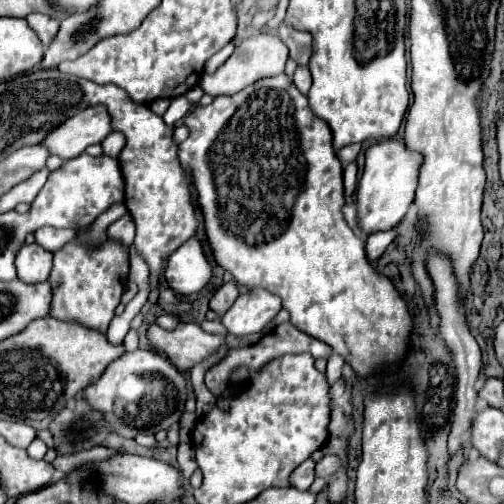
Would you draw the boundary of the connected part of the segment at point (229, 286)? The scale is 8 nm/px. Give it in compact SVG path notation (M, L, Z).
M227 282L227 284L223 284L223 286L213 294L213 298L211 298L211 302L209 302L209 308L211 308L213 312L217 312L217 318L221 320L221 316L233 306L233 302L237 300L237 296L239 296L237 286L235 286L233 282Z

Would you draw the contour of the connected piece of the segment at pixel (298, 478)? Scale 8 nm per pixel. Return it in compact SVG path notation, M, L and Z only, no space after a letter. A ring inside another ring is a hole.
M305 460L305 462L293 472L293 478L291 478L291 482L293 482L293 486L295 486L297 490L307 490L307 488L313 484L313 480L315 480L315 462L313 462L313 460Z

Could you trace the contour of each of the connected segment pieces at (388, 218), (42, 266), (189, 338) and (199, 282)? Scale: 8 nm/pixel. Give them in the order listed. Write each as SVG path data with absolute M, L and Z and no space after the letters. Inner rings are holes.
M391 138L381 140L367 150L365 170L357 186L357 224L365 236L395 228L413 202L421 156L405 148L403 140Z
M25 244L17 252L17 278L27 282L27 284L37 284L45 282L51 272L51 260L53 254L43 250L39 244Z
M181 322L173 330L165 330L157 324L147 328L147 340L153 350L165 354L181 372L191 370L207 354L215 352L223 344L223 336L209 334L193 322Z
M191 236L167 260L165 280L177 294L189 296L203 290L209 284L211 276L211 266L197 236Z

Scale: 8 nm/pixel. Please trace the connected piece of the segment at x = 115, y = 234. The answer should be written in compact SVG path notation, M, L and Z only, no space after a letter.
M129 214L121 216L117 222L113 222L109 228L107 228L107 236L109 240L115 240L119 244L123 244L127 250L131 248L133 244L133 236L135 236L135 226L133 226L133 220Z

